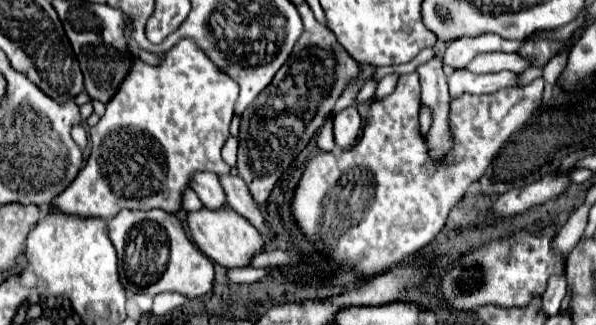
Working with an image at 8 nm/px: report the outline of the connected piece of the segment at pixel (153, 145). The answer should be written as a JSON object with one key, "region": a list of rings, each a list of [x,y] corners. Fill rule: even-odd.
{"region":[[[181,38],[169,52],[163,54],[159,66],[143,64],[131,52],[131,68],[119,84],[115,96],[107,102],[107,110],[99,124],[91,128],[93,152],[79,176],[51,200],[47,206],[55,212],[67,212],[79,218],[103,218],[111,220],[119,210],[151,210],[161,208],[175,212],[181,206],[181,192],[187,188],[189,178],[197,170],[209,170],[217,174],[229,172],[229,166],[221,158],[221,146],[229,136],[229,122],[233,118],[233,104],[239,94],[237,82],[221,72],[209,56],[191,38]]]}

